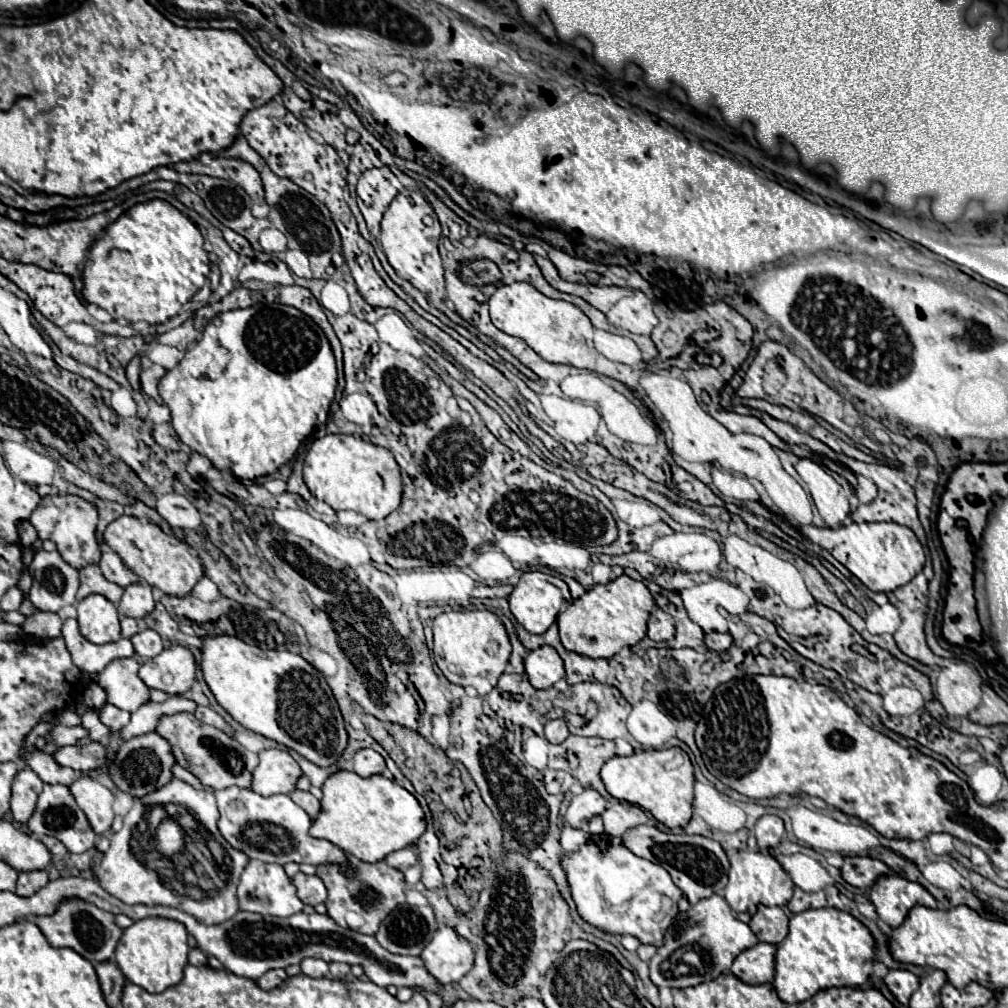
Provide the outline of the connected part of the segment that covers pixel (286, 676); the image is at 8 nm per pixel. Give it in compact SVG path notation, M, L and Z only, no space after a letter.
M227 634L203 638L201 654L203 678L233 720L265 738L285 744L321 768L339 760L347 746L341 712L323 674L303 656L289 650L249 646Z

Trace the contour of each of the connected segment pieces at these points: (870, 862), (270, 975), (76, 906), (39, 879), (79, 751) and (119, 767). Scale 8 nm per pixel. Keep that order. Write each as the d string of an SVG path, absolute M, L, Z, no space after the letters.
M845 856L845 862L841 866L841 876L845 882L849 882L855 888L867 890L877 876L889 874L891 870L877 858L861 858L861 856Z
M269 970L269 972L265 972L265 974L257 980L257 984L259 984L259 988L263 988L263 990L273 990L273 988L277 988L285 978L287 978L285 970Z
M67 900L59 906L59 910L53 916L39 916L33 920L41 928L41 932L45 934L45 938L49 940L51 946L73 948L83 958L89 958L89 962L93 962L93 964L113 960L115 946L123 934L123 930L115 924L113 914L97 908L95 904L83 902L83 900Z
M33 870L33 872L19 872L17 880L17 896L33 896L37 890L41 890L49 882L45 870Z
M87 742L85 746L63 746L53 754L61 766L69 766L81 772L93 772L107 764L107 746L99 742Z
M149 732L149 734L127 740L119 748L117 756L113 760L109 760L109 776L113 778L117 790L141 798L153 790L161 788L163 784L167 784L173 778L171 776L173 762L175 762L175 758L171 754L171 746L167 744L167 740L161 738L157 732Z

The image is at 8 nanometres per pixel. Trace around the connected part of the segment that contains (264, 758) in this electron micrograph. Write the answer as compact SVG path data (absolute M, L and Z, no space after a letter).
M269 748L259 752L259 766L253 770L251 790L261 796L289 794L295 790L295 782L301 776L299 764L287 750Z

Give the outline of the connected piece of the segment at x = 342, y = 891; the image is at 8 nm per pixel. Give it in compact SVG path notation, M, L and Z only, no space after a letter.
M353 860L353 866L357 866L357 878L345 878L345 874L341 874L341 870L337 870L337 866L317 866L317 876L325 882L327 886L327 916L333 918L339 926L349 928L347 924L347 914L355 912L361 916L363 926L357 928L357 932L361 934L375 934L379 930L379 924L385 920L385 916L389 912L393 912L399 904L405 902L405 876L401 870L393 870L387 862L375 862L375 864L367 864L361 860Z

